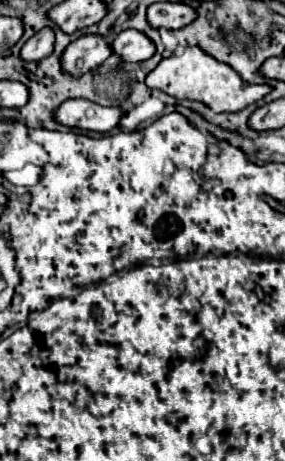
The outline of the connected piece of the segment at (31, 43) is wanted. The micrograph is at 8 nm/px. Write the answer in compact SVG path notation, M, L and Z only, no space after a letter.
M50 26L42 28L40 32L36 32L24 46L22 46L22 52L20 56L24 60L42 60L46 58L48 54L52 54L54 50L54 42L56 42L56 36L54 36L54 30Z

